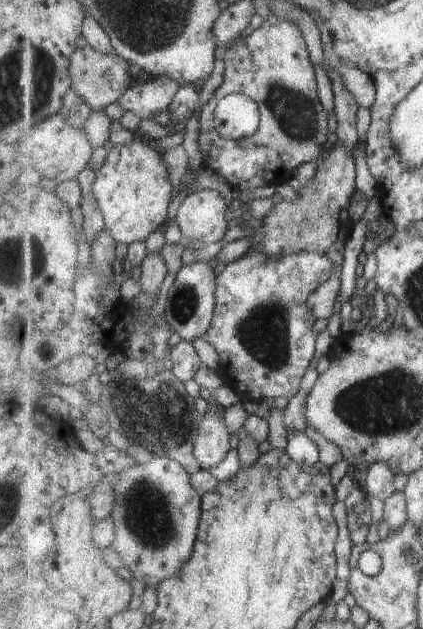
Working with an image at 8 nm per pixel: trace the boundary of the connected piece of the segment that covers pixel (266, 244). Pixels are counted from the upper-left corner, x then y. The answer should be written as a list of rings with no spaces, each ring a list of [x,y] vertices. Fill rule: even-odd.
[[[328,59],[327,67],[329,67],[328,72],[334,83],[336,99],[335,112],[336,117],[338,118],[336,131],[338,134],[338,141],[333,145],[331,151],[324,156],[324,163],[316,171],[313,181],[299,190],[299,199],[294,202],[284,199],[281,203],[277,203],[273,206],[269,215],[264,219],[264,229],[259,230],[253,236],[254,239],[252,239],[253,245],[251,248],[257,249],[257,251],[261,251],[261,253],[272,255],[275,259],[283,259],[283,257],[287,257],[287,255],[295,255],[295,253],[301,253],[301,251],[313,251],[318,252],[319,254],[327,253],[327,256],[333,255],[333,257],[337,257],[337,275],[333,275],[321,289],[317,289],[316,293],[309,298],[309,307],[313,309],[315,317],[319,319],[325,317],[325,319],[328,320],[329,317],[333,317],[335,314],[335,301],[337,301],[339,291],[341,291],[341,288],[343,287],[343,263],[345,263],[346,258],[345,248],[347,247],[349,236],[353,231],[353,226],[356,224],[350,213],[352,210],[352,195],[355,195],[355,193],[358,192],[355,149],[357,149],[357,143],[359,143],[361,135],[359,135],[358,129],[359,105],[357,104],[353,93],[345,87],[341,73],[329,64]]]

